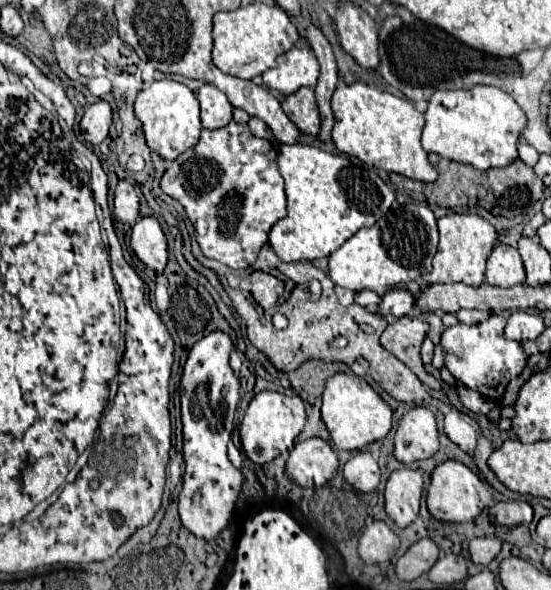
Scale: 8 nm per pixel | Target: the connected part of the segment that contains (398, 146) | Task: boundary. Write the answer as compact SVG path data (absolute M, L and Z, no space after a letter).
M351 83L335 89L331 107L335 115L333 141L341 153L353 155L367 165L405 175L409 179L437 179L437 171L433 169L425 149L421 147L425 115L419 113L411 101L395 97L389 91L369 87L367 83Z

